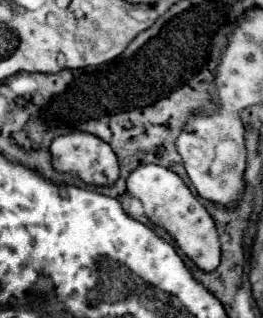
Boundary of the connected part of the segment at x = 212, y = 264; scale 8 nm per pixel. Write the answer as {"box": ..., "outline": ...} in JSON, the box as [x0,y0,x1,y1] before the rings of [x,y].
{"box":[126,164,219,272],"outline":[[[145,164],[139,166],[131,176],[126,179],[129,186],[129,194],[139,198],[145,216],[155,224],[167,230],[167,234],[177,242],[177,246],[191,258],[191,262],[203,270],[213,272],[219,266],[219,238],[215,232],[215,224],[207,210],[201,206],[201,202],[191,194],[191,190],[185,186],[185,182],[171,170],[157,166],[157,164]]]}

